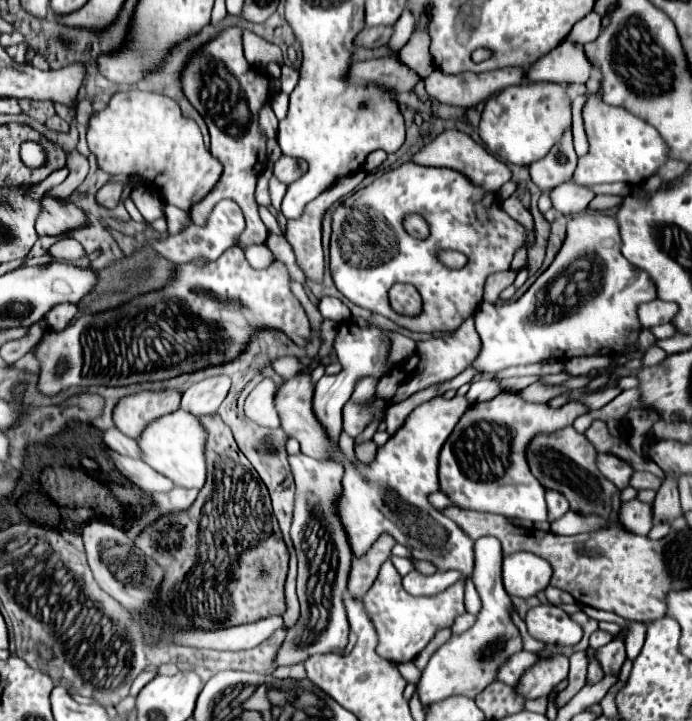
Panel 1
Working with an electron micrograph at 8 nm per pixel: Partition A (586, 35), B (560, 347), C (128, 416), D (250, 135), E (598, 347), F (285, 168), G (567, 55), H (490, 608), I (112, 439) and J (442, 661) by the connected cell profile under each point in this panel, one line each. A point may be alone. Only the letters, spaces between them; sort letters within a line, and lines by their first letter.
A
B E
C
D
F
G
H J
I

